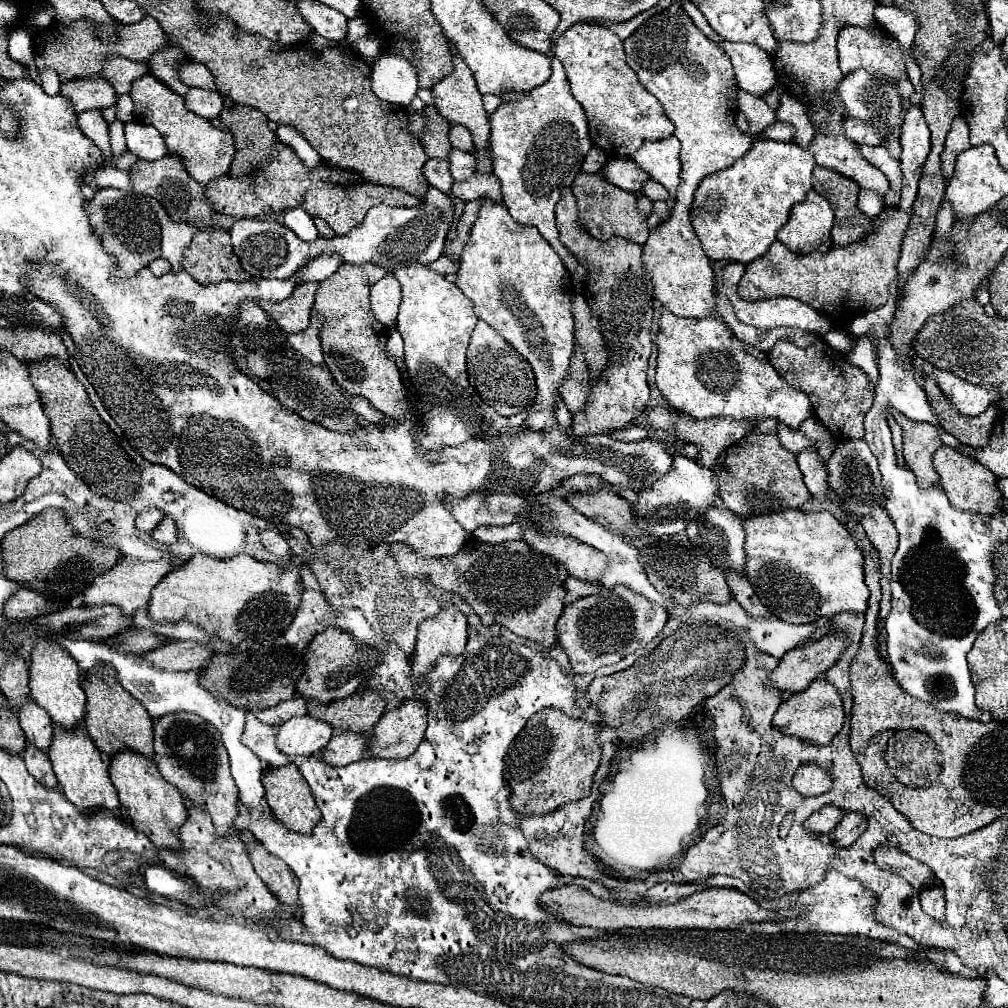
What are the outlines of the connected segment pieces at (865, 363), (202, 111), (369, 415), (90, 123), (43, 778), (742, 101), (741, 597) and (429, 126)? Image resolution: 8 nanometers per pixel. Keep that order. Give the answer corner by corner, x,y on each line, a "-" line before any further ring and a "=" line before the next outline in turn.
861,336
859,342
855,344
855,348
848,352
846,356
851,364
865,370
865,374
869,376
871,386
875,388
875,384
877,384
877,354
875,354
875,350
871,346
871,340
=
189,88
185,94
185,106
187,106
187,110
191,110
207,120
215,120
215,118
219,118
219,114
223,110
223,96
217,90
=
351,396
349,398
351,404
353,404
353,410
369,424
377,424
377,426
385,426
389,422
389,418
385,418
379,410
375,410
365,398
359,398
359,396
=
89,110
79,114
79,128
85,136
89,136
105,154
105,162
111,162
111,148
109,148
109,132
107,122
99,110
=
25,744
25,752
23,752
23,758
25,758
25,764
27,764
27,770
31,774
35,774
35,778
39,782
45,782
47,788
57,788
57,780
55,780
55,774
51,770
51,762
49,762
49,756
43,754
37,746
33,744
=
739,90
737,92
737,106
747,116
750,135
755,136
755,134
763,132
765,126
775,122
775,112
771,108
767,108
763,98
757,98
757,96
751,96
751,94
=
729,570
727,572
727,582
729,582
729,588
731,588
731,594
733,598
745,608
745,612
749,616
771,616
771,612
759,602
751,582
747,580
747,576
743,572
737,572
737,570
=
425,106
425,130
421,134
421,144
429,158
445,158
451,150
449,130
451,124
439,116
435,106

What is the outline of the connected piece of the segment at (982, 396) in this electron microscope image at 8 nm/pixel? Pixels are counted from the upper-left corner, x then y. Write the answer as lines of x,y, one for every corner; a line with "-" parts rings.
933,370
933,376
937,378
937,384
943,386
943,392
947,394
947,398
955,404
955,408
961,414
979,416
987,408
987,404
993,404
999,400
997,388
975,386
975,384
963,382
959,376
943,372
943,370

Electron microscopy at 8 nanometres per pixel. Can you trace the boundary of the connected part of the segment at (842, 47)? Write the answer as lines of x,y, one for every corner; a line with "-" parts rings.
879,22
865,28
845,26
837,38
837,50
839,50
839,64
843,74
851,74
859,68
865,68
869,74
879,76
883,82
889,82
889,84
897,84
899,78
907,76
907,60
917,62
913,46
907,50
901,50
899,42
891,38
891,34
883,26
879,26

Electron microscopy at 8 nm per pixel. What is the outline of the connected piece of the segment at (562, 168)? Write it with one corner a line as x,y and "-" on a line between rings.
555,56
551,62
553,62
553,74
543,86
537,86
535,90
531,90
529,96
523,100
503,102
489,116
493,174
473,174
471,178
463,182
453,182
449,198
451,198
451,204
455,204
455,198
459,200
491,198
495,202
503,202
515,222
537,228
539,234
553,246
553,250
557,250
565,268
571,274
575,272
575,288
582,293
587,270
583,268
583,264
579,264
577,268
577,258
559,240
559,232
555,226
555,204
559,202
561,190
565,186
571,186
579,170
599,172
607,164
607,154
603,154
599,146
591,148
587,116
581,104
573,98
569,90
563,64

